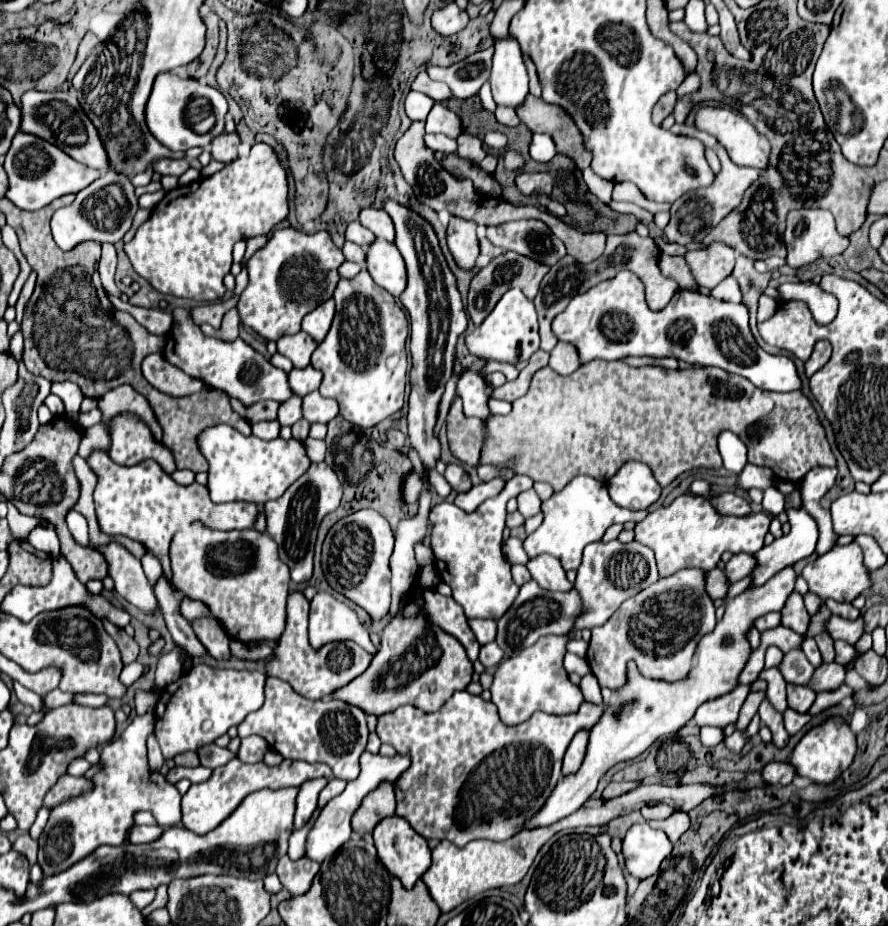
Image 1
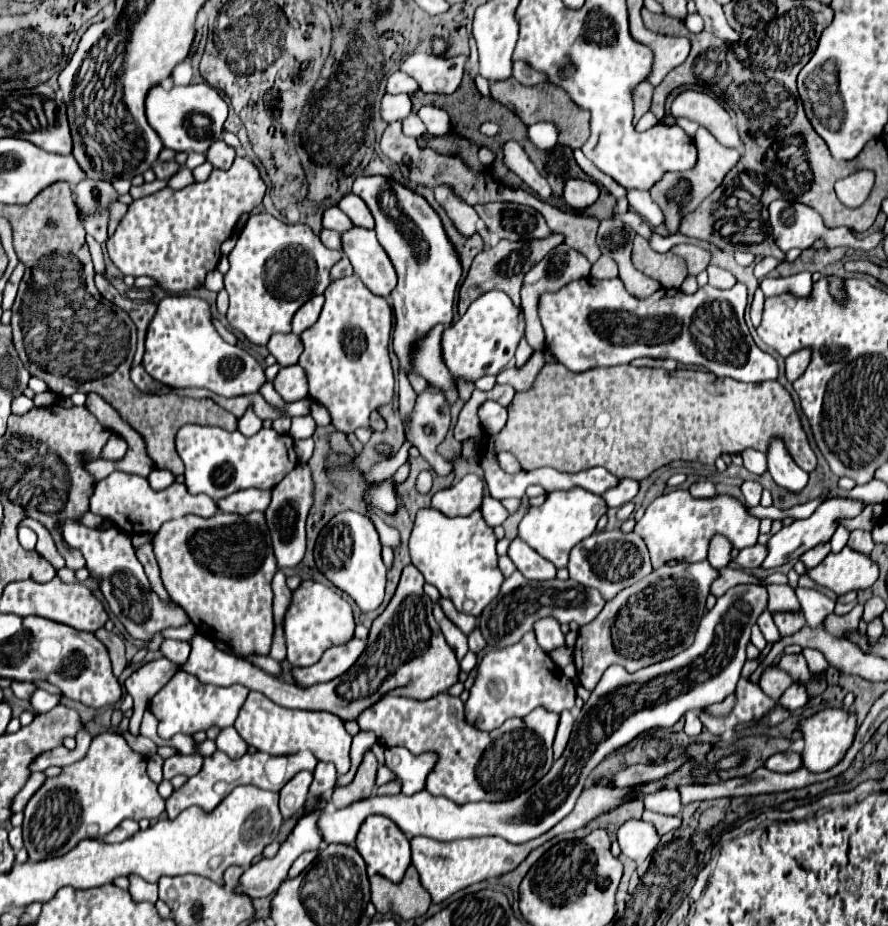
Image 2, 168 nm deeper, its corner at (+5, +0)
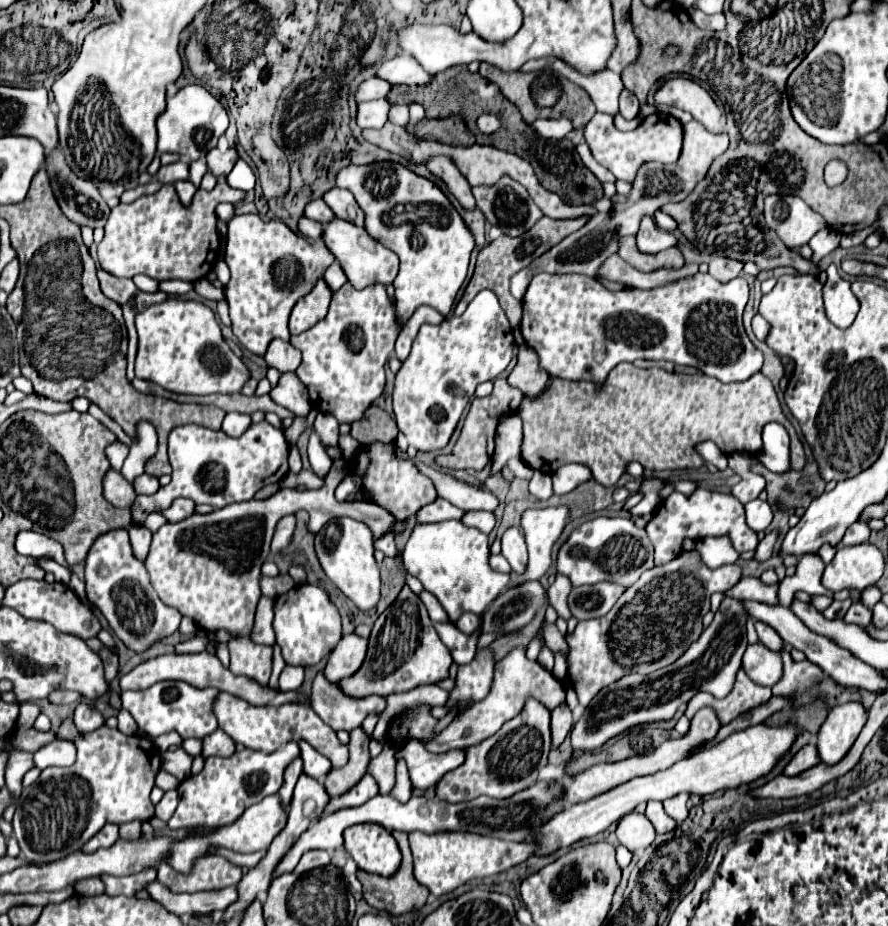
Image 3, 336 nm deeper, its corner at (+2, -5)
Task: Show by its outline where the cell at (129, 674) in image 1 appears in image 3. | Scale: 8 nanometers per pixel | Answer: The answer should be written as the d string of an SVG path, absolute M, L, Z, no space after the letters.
M112 530L96 538L86 556L86 592L88 600L100 608L116 636L134 652L148 650L154 642L174 634L182 614L166 606L154 592L142 562L132 556L128 530Z

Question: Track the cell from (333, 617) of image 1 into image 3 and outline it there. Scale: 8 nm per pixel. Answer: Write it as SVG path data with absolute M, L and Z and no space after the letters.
M302 584L302 586L296 586L290 592L276 598L274 632L276 632L276 642L282 648L286 664L316 666L342 640L340 610L330 600L326 590L322 590L318 586L312 586L312 584Z

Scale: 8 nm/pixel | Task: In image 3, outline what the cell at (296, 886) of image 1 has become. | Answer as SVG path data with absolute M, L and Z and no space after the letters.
M308 850L308 852L300 858L294 874L304 874L306 870L314 870L314 868L318 868L318 866L326 866L328 862L330 862L328 852L324 852L324 850Z

